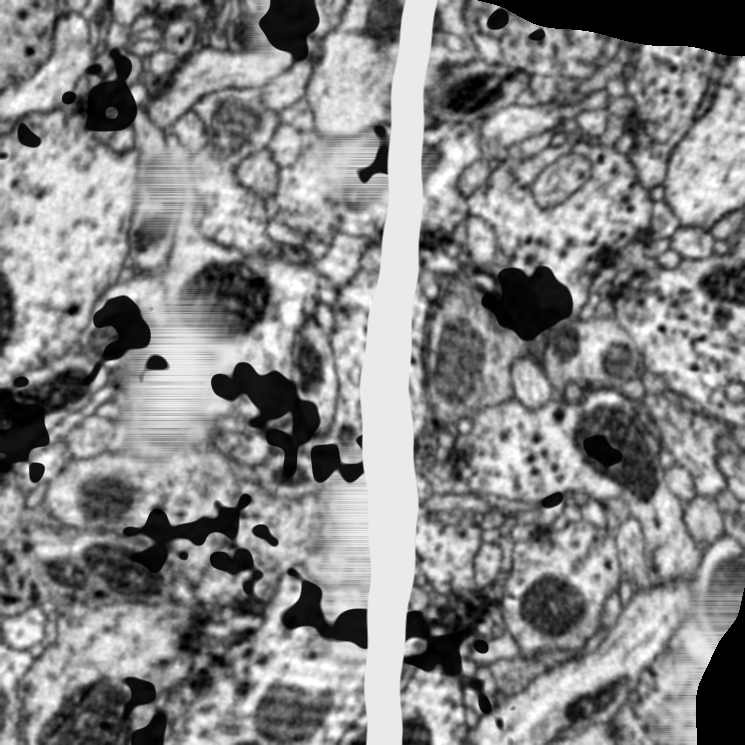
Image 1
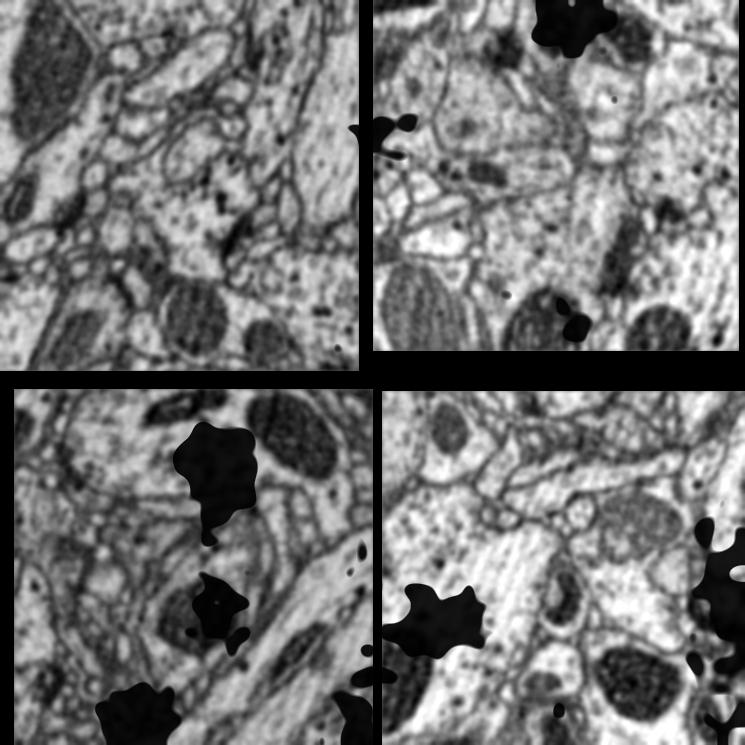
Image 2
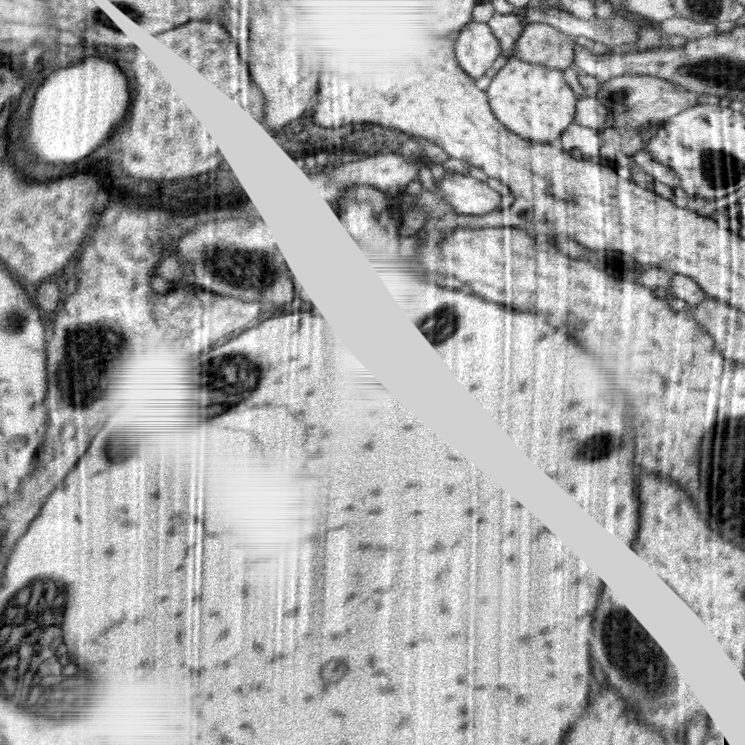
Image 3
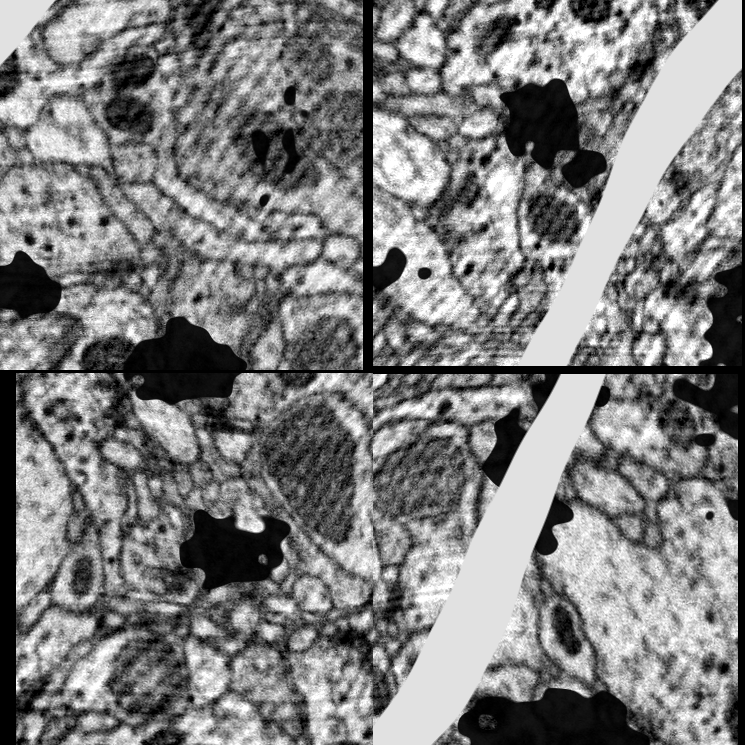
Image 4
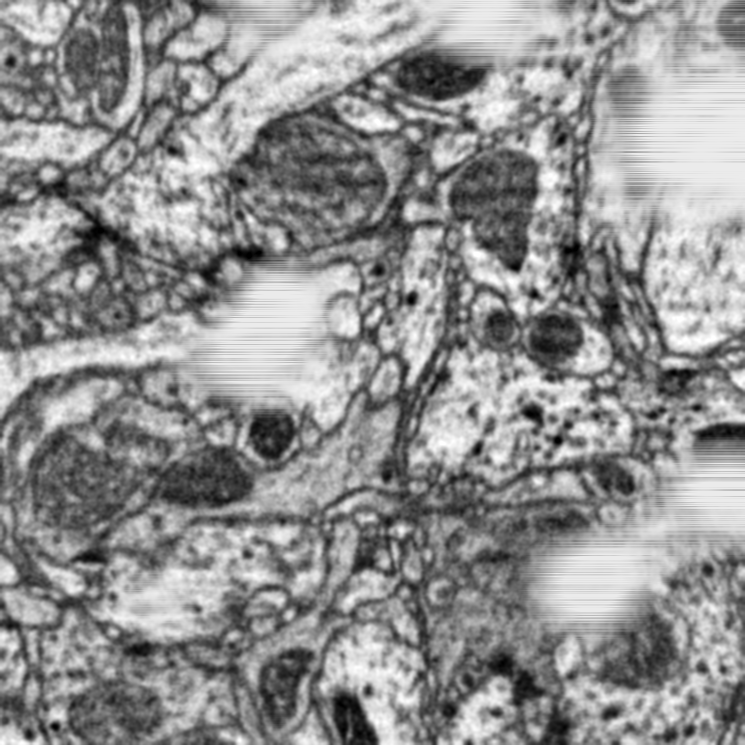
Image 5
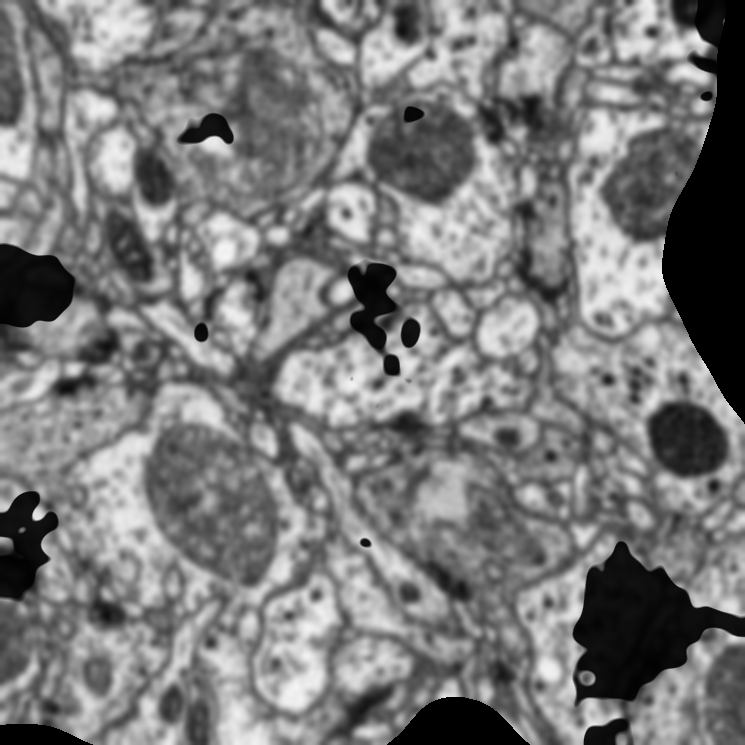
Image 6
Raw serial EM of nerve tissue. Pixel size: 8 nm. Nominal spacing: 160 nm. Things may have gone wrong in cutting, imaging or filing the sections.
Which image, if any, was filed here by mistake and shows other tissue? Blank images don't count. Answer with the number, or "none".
3

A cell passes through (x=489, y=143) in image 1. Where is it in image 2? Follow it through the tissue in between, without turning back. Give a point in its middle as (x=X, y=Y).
(x=185, y=71)

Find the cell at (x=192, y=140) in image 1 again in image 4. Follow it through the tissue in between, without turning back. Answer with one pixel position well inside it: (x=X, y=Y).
(x=489, y=442)

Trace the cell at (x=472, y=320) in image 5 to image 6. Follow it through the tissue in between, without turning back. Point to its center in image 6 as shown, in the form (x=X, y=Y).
(x=460, y=319)

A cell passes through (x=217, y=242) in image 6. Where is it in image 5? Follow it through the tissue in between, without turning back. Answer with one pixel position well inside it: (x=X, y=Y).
(x=344, y=317)

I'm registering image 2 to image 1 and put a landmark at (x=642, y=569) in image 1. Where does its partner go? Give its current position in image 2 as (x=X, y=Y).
(x=315, y=553)

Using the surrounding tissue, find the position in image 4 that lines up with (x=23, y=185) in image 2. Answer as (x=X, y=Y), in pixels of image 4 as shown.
(x=333, y=553)

